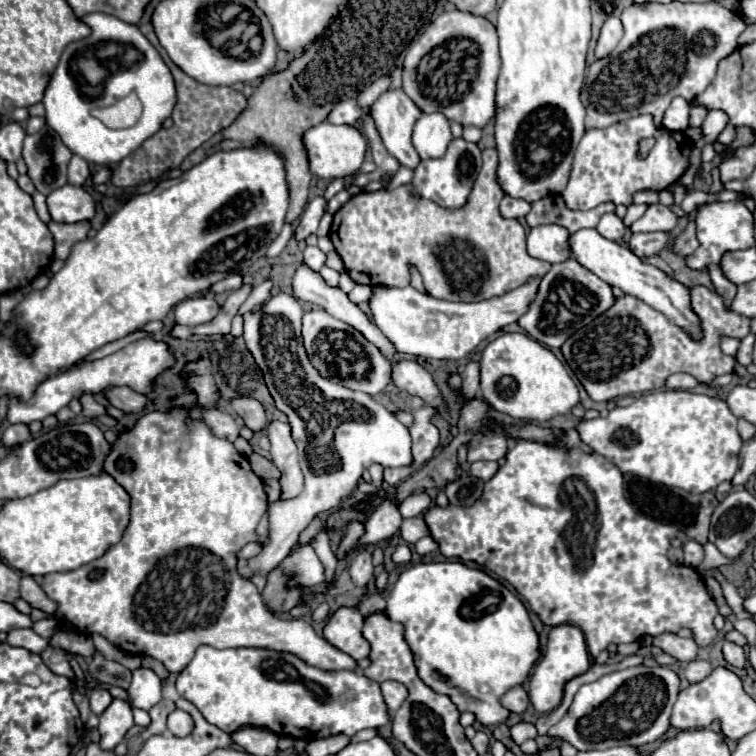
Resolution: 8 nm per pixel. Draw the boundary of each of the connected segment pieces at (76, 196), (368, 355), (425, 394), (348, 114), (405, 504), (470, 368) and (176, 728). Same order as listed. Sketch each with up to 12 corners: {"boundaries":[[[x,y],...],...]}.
{"boundaries":[[[65,184],[47,196],[55,222],[83,222],[95,216],[91,194]],[[321,308],[303,316],[303,346],[323,378],[377,396],[391,362]],[[417,362],[393,364],[397,388],[441,410],[441,390]],[[343,100],[327,116],[331,124],[355,124],[363,110]],[[425,490],[407,496],[399,504],[403,518],[423,514],[433,504]],[[469,362],[461,374],[463,398],[479,390],[479,364]],[[175,710],[167,718],[173,736],[187,736],[193,730],[193,718]]]}

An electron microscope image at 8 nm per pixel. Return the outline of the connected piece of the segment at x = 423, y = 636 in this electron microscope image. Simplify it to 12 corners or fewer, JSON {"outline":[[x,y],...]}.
{"outline":[[461,562],[401,572],[385,614],[427,686],[485,726],[539,636]]}

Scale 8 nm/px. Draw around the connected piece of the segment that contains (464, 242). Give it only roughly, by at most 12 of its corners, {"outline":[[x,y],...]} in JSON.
{"outline":[[497,150],[465,208],[361,192],[329,238],[357,284],[479,302],[545,276],[499,214]]}

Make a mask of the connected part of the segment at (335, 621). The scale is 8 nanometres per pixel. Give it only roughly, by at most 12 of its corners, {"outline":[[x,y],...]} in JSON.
{"outline":[[339,608],[325,624],[325,640],[355,660],[369,656],[357,608]]}

